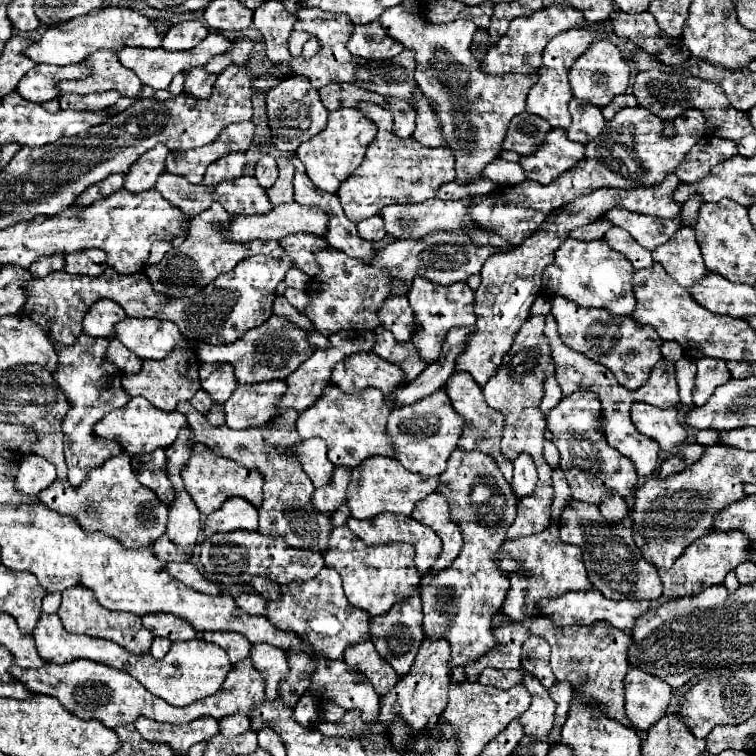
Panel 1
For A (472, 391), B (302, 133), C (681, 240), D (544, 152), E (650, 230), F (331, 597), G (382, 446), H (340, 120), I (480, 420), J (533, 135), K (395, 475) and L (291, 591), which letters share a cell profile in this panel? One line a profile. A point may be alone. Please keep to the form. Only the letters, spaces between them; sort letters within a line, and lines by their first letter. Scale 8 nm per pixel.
A I
B
C
D
E
F L
G
H
J
K

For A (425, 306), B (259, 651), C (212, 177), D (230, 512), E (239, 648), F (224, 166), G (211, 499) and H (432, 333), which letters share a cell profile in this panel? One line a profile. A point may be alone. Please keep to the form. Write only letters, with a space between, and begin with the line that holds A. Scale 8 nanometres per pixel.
A H
B
C F
D
E
G

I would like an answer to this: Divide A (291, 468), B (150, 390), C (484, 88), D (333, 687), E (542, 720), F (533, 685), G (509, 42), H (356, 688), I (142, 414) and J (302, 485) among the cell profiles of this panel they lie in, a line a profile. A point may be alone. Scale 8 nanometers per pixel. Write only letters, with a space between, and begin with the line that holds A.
A J
B
C
D H
E F
G
I

